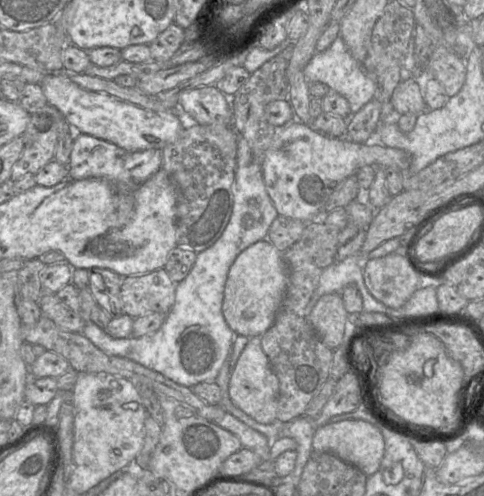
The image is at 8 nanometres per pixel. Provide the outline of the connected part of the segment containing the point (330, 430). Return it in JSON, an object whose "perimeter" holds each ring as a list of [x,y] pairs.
{"perimeter":[[[348,419],[328,422],[318,427],[313,436],[312,448],[316,452],[333,453],[370,476],[380,468],[385,453],[385,441],[381,431],[373,424],[361,419]]]}

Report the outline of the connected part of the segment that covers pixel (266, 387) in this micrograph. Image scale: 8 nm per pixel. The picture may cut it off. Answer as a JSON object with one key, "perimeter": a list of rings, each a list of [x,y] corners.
{"perimeter":[[[261,336],[248,337],[229,382],[232,403],[260,424],[271,424],[277,417],[279,381],[261,345]]]}

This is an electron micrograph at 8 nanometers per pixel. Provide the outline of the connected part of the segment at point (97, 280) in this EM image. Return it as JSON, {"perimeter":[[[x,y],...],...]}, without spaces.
{"perimeter":[[[91,268],[89,271],[89,290],[97,304],[110,316],[123,314],[120,288],[122,278],[106,268]]]}

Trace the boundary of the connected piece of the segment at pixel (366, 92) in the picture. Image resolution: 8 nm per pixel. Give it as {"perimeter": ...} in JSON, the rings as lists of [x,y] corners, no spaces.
{"perimeter":[[[339,35],[327,50],[314,54],[303,69],[303,73],[307,83],[324,83],[331,90],[342,95],[348,101],[352,114],[359,111],[376,94],[375,75],[365,72],[361,64],[353,58]]]}

